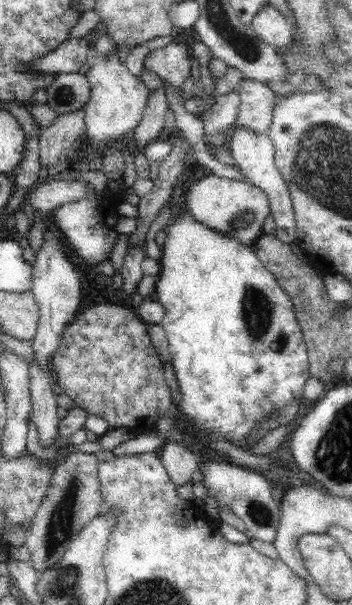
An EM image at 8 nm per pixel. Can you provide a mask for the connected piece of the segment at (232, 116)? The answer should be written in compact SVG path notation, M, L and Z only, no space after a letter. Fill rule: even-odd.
M237 89L215 98L215 103L206 111L201 120L204 124L204 142L212 134L228 129L236 122L240 95Z

